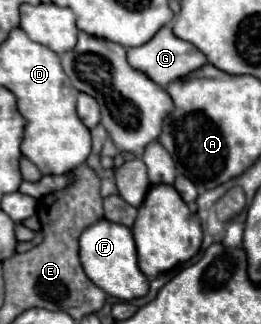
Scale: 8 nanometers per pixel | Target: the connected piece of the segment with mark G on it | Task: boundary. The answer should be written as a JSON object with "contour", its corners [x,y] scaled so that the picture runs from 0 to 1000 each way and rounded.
{"contour":[[[621,80],[582,123],[567,123],[559,136],[529,142],[529,148],[490,148],[490,191],[506,210],[521,216],[552,216],[598,259],[613,265],[644,265],[651,253],[667,253],[674,241],[697,241],[759,210],[774,210],[797,185],[789,173],[728,130],[690,123],[667,111],[651,80]]]}

